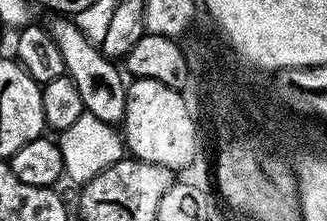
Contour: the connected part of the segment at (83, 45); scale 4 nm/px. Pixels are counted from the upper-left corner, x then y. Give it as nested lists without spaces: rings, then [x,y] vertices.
[[[55,19],[55,20],[59,21],[55,21],[52,23],[52,25],[49,25],[49,32],[51,38],[55,40],[55,42],[57,43],[57,47],[61,51],[61,59],[65,59],[66,76],[71,77],[73,79],[73,83],[77,83],[77,91],[81,94],[81,103],[83,104],[84,110],[86,110],[86,112],[88,113],[92,113],[93,115],[97,115],[97,119],[105,119],[105,123],[109,123],[110,125],[113,126],[118,126],[120,122],[122,122],[123,116],[125,115],[125,103],[127,102],[127,85],[125,84],[125,80],[123,81],[124,74],[121,72],[121,69],[120,69],[121,74],[119,74],[119,69],[117,67],[119,65],[116,64],[114,60],[111,60],[110,58],[105,56],[102,53],[100,46],[98,44],[95,44],[89,40],[89,38],[87,38],[86,35],[84,35],[78,29],[76,22],[74,20],[71,19]]]

